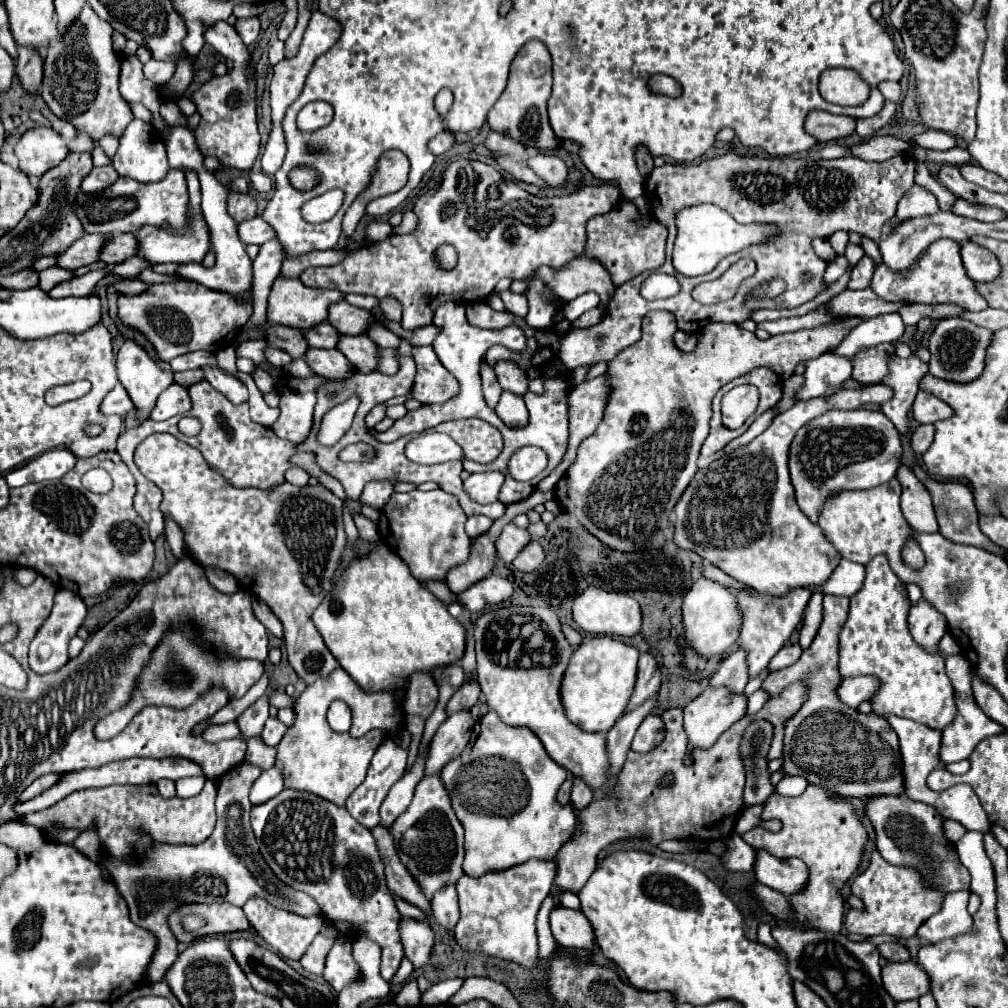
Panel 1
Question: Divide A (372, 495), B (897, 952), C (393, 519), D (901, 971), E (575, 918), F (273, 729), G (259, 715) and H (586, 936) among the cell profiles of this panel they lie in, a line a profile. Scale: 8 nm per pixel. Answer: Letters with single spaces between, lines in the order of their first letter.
A
B
C
D
E H
F
G

